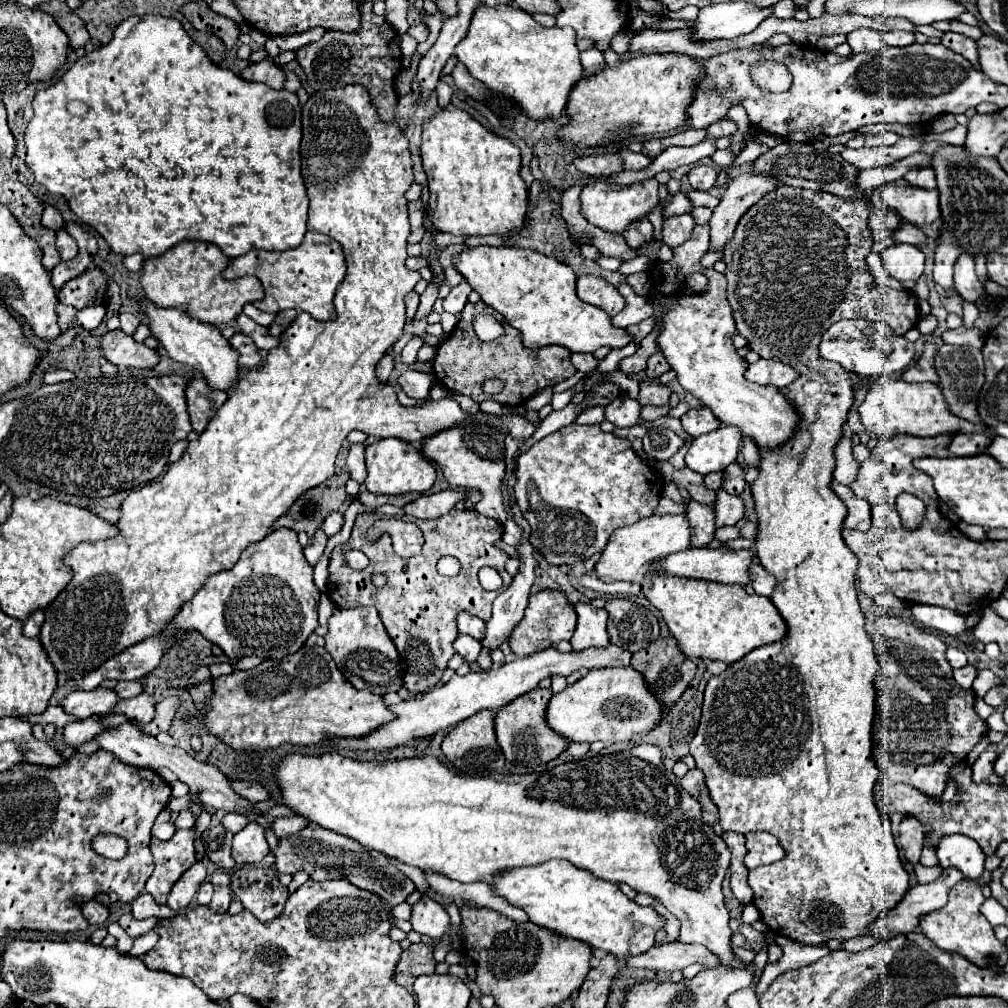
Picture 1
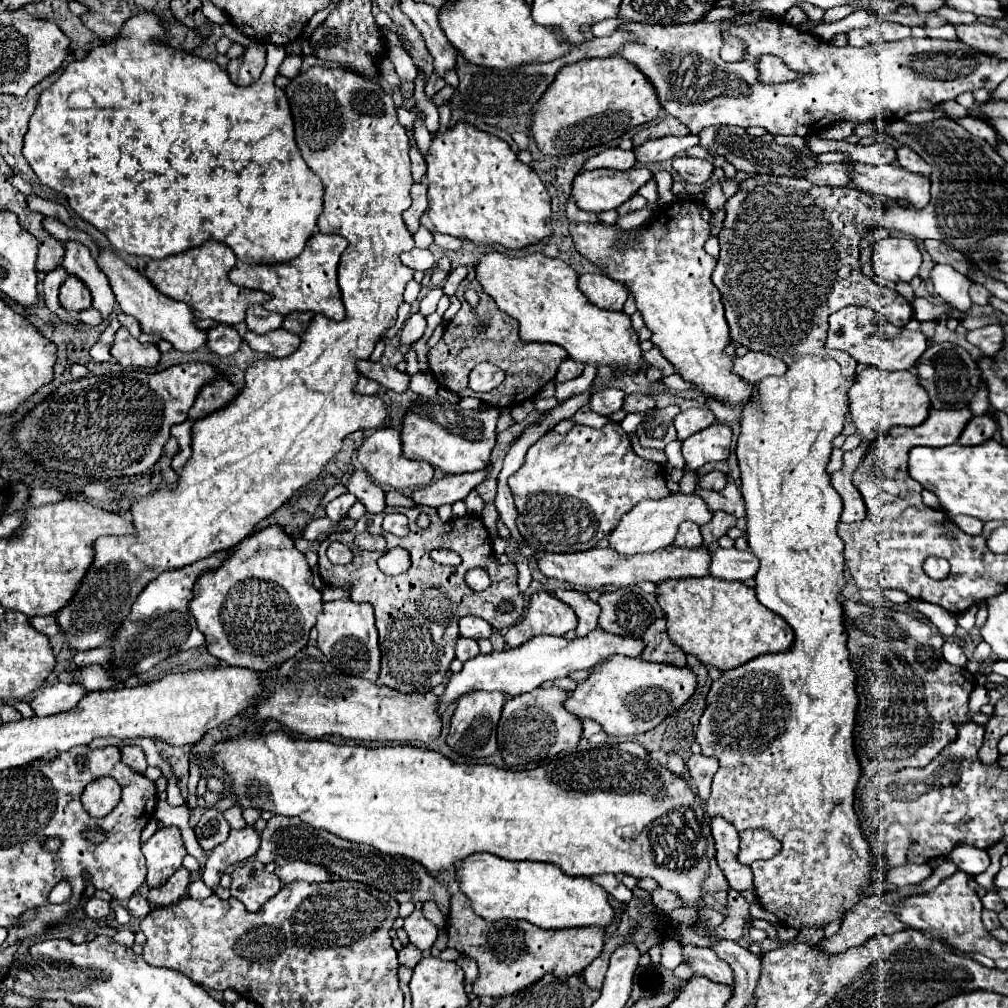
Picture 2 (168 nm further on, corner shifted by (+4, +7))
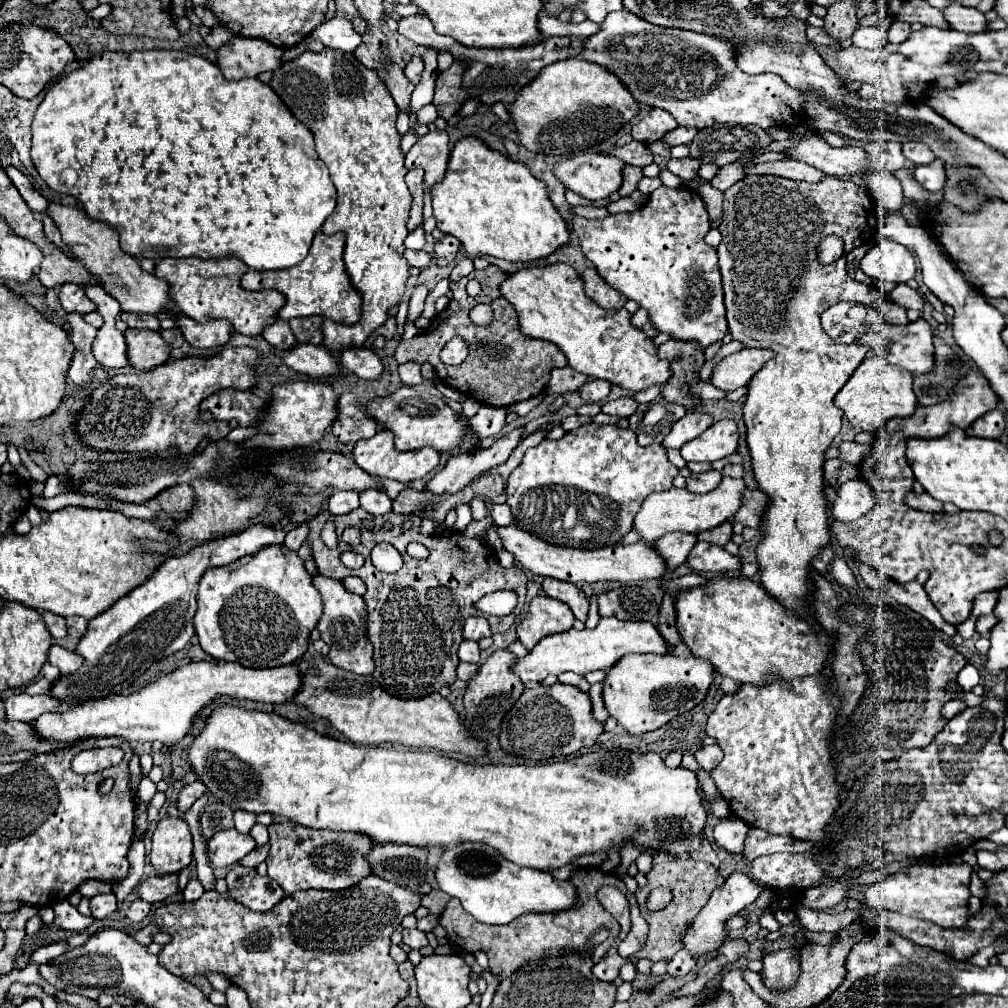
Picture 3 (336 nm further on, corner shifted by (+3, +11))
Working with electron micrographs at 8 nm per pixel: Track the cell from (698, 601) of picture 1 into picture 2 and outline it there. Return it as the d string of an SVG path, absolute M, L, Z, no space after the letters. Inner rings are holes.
M714 577L704 579L666 579L658 583L656 591L658 605L662 607L666 619L668 619L668 635L670 641L676 643L684 653L698 657L704 665L718 667L720 671L732 669L736 665L742 665L744 661L758 657L760 653L778 653L792 645L794 631L790 625L776 613L772 613L768 607L764 607L756 591L752 587L746 587L744 583L728 583Z

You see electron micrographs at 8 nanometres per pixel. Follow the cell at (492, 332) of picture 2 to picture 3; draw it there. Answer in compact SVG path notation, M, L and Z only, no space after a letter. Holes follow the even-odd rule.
M489 265L483 271L473 271L469 277L463 277L461 281L451 283L453 297L451 297L447 309L443 309L441 313L435 315L435 319L427 331L417 333L409 341L405 341L405 339L399 341L399 345L395 349L397 363L407 363L407 361L431 363L437 371L437 377L445 385L449 385L465 395L471 395L475 401L479 401L483 405L509 407L509 405L521 403L525 399L531 399L531 397L543 393L549 383L551 369L565 367L567 359L561 353L561 349L557 349L557 345L553 345L549 341L541 341L541 339L531 339L519 331L519 321L517 321L517 313L515 313L513 305L507 299L499 297L501 295L499 287L505 279L507 279L507 273L503 273L495 265ZM471 279L477 279L481 283L481 293L477 297L467 295L467 281L471 281ZM477 303L489 303L491 307L495 307L495 317L489 325L475 325L469 319L469 311ZM453 337L461 337L469 347L467 359L457 367L443 365L439 361L439 351Z

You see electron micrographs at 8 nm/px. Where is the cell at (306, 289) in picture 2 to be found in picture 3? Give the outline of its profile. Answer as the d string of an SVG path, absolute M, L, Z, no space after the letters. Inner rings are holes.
M317 233L317 237L311 243L309 255L291 269L281 271L249 271L241 279L241 287L247 291L261 291L261 289L275 289L285 295L287 303L279 311L281 319L293 319L293 317L309 317L319 315L325 319L331 319L335 323L353 325L361 319L361 293L351 285L351 279L343 265L343 249L345 249L345 235L325 235Z

